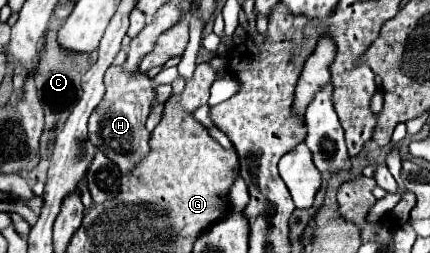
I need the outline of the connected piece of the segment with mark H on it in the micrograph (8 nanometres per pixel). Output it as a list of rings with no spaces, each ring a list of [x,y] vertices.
[[[110,72],[105,74],[103,83],[106,90],[105,96],[97,104],[97,108],[91,112],[89,138],[121,168],[123,174],[133,174],[133,170],[149,154],[149,132],[145,130],[145,120],[149,116],[151,102],[155,100],[155,92],[151,88],[150,78],[143,73]]]

